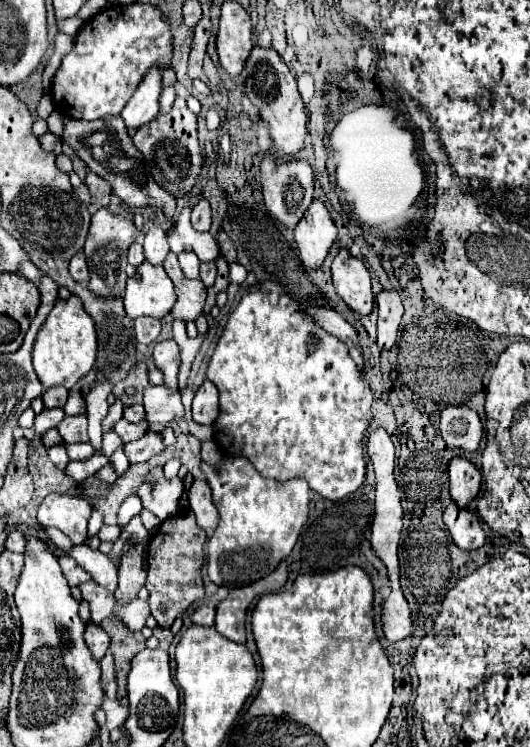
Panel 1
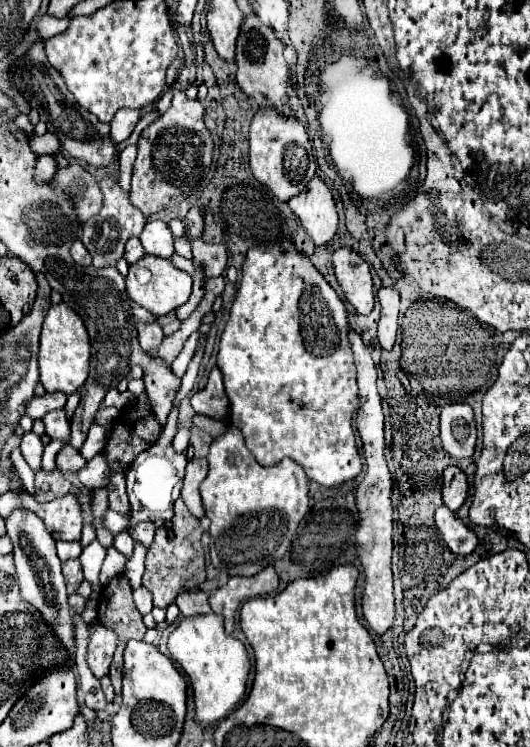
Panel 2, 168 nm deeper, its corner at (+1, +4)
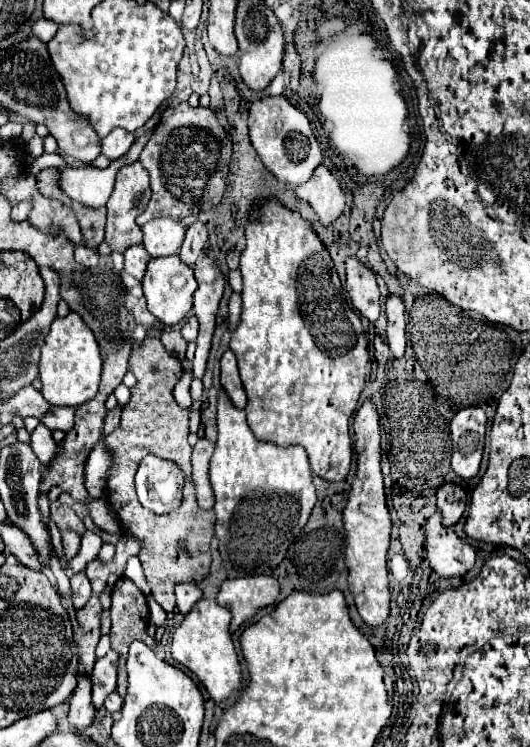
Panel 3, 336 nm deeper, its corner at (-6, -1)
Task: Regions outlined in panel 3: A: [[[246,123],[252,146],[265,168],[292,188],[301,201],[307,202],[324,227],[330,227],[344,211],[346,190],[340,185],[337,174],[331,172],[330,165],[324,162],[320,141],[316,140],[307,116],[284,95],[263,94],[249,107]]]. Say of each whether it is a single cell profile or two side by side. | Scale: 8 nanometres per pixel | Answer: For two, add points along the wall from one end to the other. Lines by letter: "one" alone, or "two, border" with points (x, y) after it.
A: two, border (324, 162), (305, 181), (299, 183), (293, 189)

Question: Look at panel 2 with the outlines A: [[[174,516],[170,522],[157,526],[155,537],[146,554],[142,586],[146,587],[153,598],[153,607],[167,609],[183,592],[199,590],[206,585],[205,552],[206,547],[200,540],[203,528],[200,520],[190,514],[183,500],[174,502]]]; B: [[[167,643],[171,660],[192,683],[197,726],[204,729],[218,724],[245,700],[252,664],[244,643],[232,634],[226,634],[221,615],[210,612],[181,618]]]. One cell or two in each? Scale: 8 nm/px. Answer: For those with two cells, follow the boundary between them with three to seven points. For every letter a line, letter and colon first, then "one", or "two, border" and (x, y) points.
A: one
B: one

